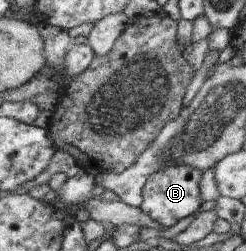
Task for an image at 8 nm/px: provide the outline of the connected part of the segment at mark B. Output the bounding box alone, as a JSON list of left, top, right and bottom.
[141,164,203,228]

